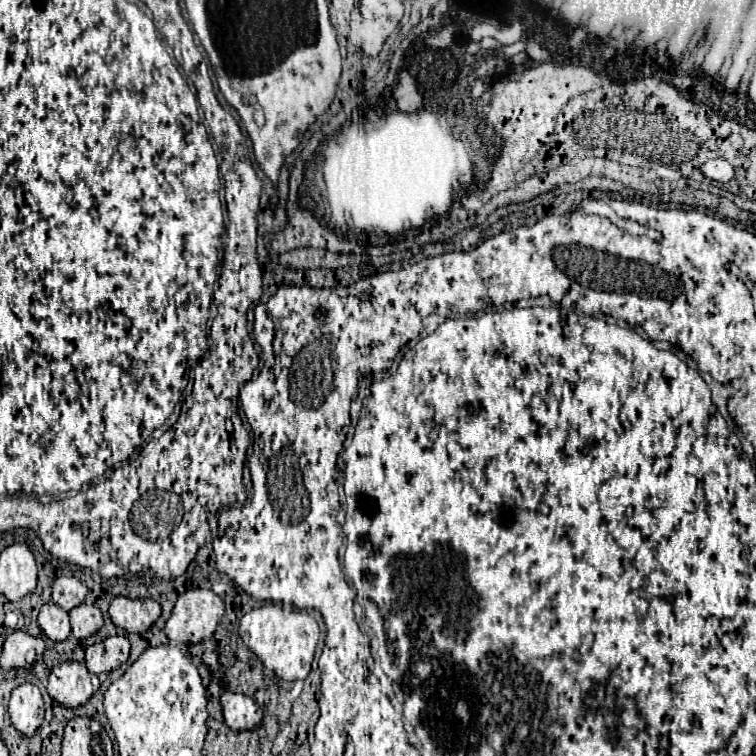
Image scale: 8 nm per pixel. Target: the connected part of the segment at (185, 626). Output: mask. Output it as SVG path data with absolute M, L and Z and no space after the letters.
M187 590L179 596L165 634L175 644L197 644L215 634L225 612L223 600L211 590Z

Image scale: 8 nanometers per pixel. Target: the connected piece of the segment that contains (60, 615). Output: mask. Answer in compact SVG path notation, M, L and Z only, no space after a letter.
M45 604L39 612L39 628L43 634L53 640L53 642L63 642L71 634L71 624L69 624L69 614L61 610L59 606Z

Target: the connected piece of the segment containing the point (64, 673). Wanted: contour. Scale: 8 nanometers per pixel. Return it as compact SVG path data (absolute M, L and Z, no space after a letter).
M65 662L49 674L49 696L67 708L79 708L99 690L99 678L81 662Z

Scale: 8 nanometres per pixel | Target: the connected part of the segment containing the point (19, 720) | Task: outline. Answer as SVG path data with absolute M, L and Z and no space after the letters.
M23 684L15 688L9 700L9 716L13 726L23 736L33 736L45 716L45 704L39 688L33 684Z

